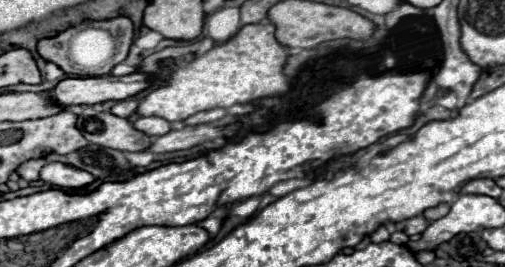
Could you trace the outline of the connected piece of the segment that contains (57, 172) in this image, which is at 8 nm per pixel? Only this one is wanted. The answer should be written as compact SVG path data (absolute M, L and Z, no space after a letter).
M60 162L46 164L40 172L40 178L60 190L80 190L90 186L96 178L92 174L86 174L86 170L78 170L74 166L66 166Z

